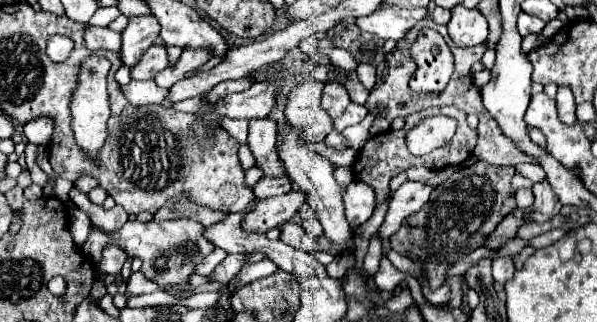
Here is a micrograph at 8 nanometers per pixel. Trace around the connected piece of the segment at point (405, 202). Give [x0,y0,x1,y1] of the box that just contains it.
[380,181,432,239]

